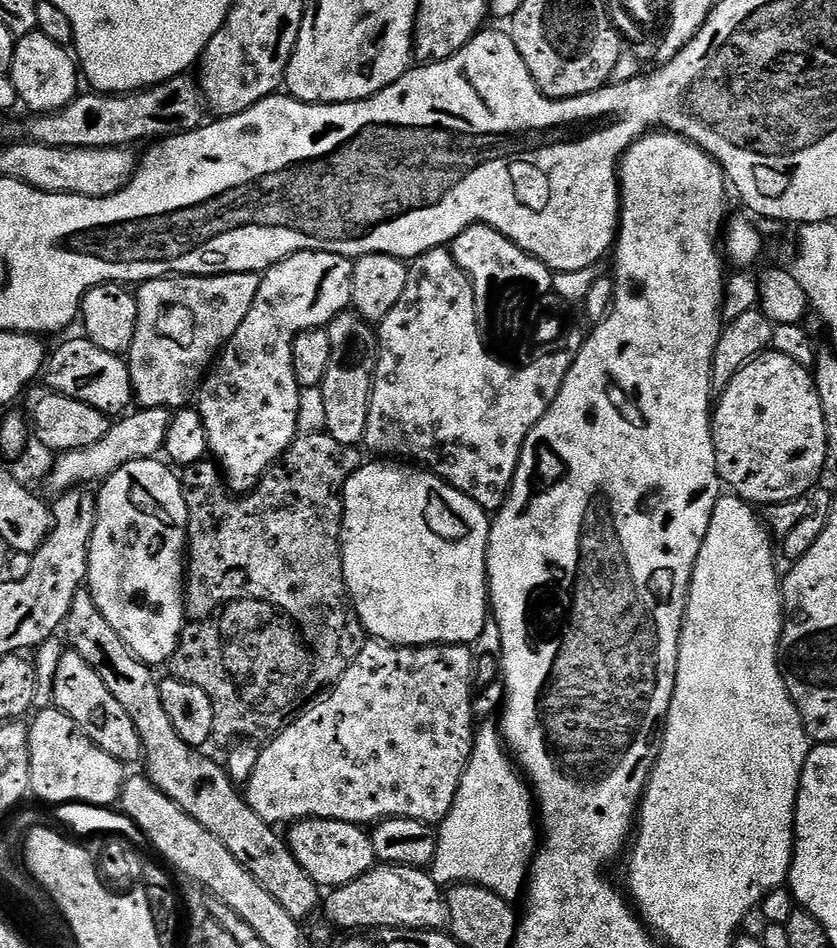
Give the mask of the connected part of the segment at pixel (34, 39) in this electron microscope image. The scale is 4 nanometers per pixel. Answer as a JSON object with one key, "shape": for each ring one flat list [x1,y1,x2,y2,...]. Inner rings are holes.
{"shape":[[39,30,17,39,10,75,20,94,20,104,33,108,31,111,36,114,60,111,72,103,81,91,82,76,78,71,77,57,65,45,46,38,46,34]]}

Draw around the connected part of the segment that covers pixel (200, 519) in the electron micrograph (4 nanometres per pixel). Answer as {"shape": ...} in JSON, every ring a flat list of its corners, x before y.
{"shape":[[327,431,312,435,297,435,292,447,280,457,278,463,264,473,255,489,247,494,237,494,228,486,224,473,211,459,205,458,187,465,182,472,184,497,188,507,188,546,186,549,186,616,184,635,180,647,170,661,171,675,182,682,202,686,214,702,216,732,225,732,232,738,271,737,288,728,321,694,327,693,346,674,346,670,358,658,366,643,366,633,360,624,348,587,344,581,344,553,342,529,344,526,344,487,346,482,362,466,359,447,338,442]]}

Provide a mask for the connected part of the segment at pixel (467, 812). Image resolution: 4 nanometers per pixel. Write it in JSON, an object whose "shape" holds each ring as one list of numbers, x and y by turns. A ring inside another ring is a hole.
{"shape":[[481,727,476,733,476,744,472,747,472,757,466,774,462,776,454,806,438,825,436,858,430,865,432,877,441,886,474,884,493,891,509,902,519,901,525,895,532,861,538,851,536,828,538,808,531,787,514,763,501,733,496,728]]}

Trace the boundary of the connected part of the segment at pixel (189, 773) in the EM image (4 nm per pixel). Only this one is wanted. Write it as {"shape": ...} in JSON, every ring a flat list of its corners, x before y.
{"shape":[[87,590,76,592,71,610,68,612,68,619,65,621,64,634,67,634,72,642,71,651,77,652,99,674,102,682,106,682,106,686,114,694,114,698,122,702,122,708,126,710,126,714,130,714,130,722,134,722,144,747,142,764,148,767,146,769,148,781,158,790,162,790,162,794,166,794,179,808,186,810,206,830,210,830,210,834,214,834,214,838,218,838,218,842,222,842,222,846,226,846,226,850,230,850,230,854,234,854,234,858,238,858,238,862,242,862,242,866,246,866,246,870,250,870,254,878,258,878,258,882,267,890,270,898,274,898,274,902,278,902,278,906,282,906,282,910,286,910,290,918,301,922,307,921,307,916,315,908,317,911,321,907,321,889,317,888,316,883,309,878,306,870,298,866,292,851,288,849,285,837,281,833,279,836,276,833,279,831,273,825,258,818,258,814,254,814,245,793,228,776,225,765,215,764,210,757,203,756,205,754,203,751,191,748,186,742,182,742,178,730,174,730,174,722,170,722,170,714,166,714,166,706,162,706,160,680,152,673,155,671,149,665,143,664,128,649,126,642,122,642,121,636,98,610,91,592]]}

